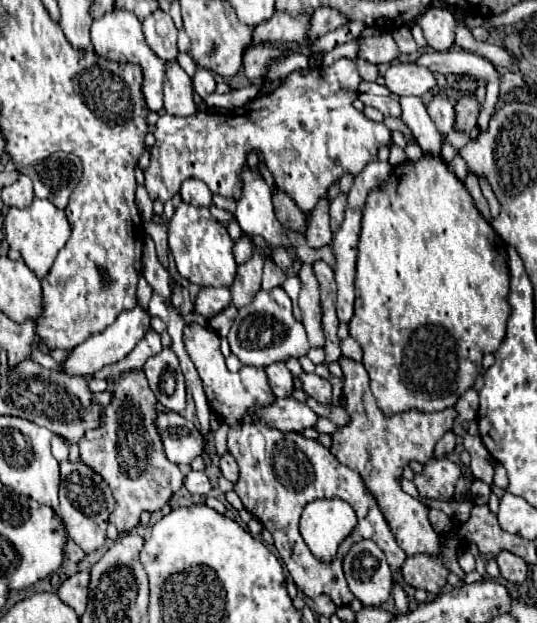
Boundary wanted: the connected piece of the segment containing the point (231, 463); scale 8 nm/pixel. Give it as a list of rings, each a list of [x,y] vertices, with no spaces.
[[[225,453],[225,455],[221,457],[219,469],[221,469],[221,475],[223,475],[225,479],[229,479],[231,483],[235,483],[235,481],[239,479],[239,467],[237,467],[235,459],[233,459],[229,453]]]

